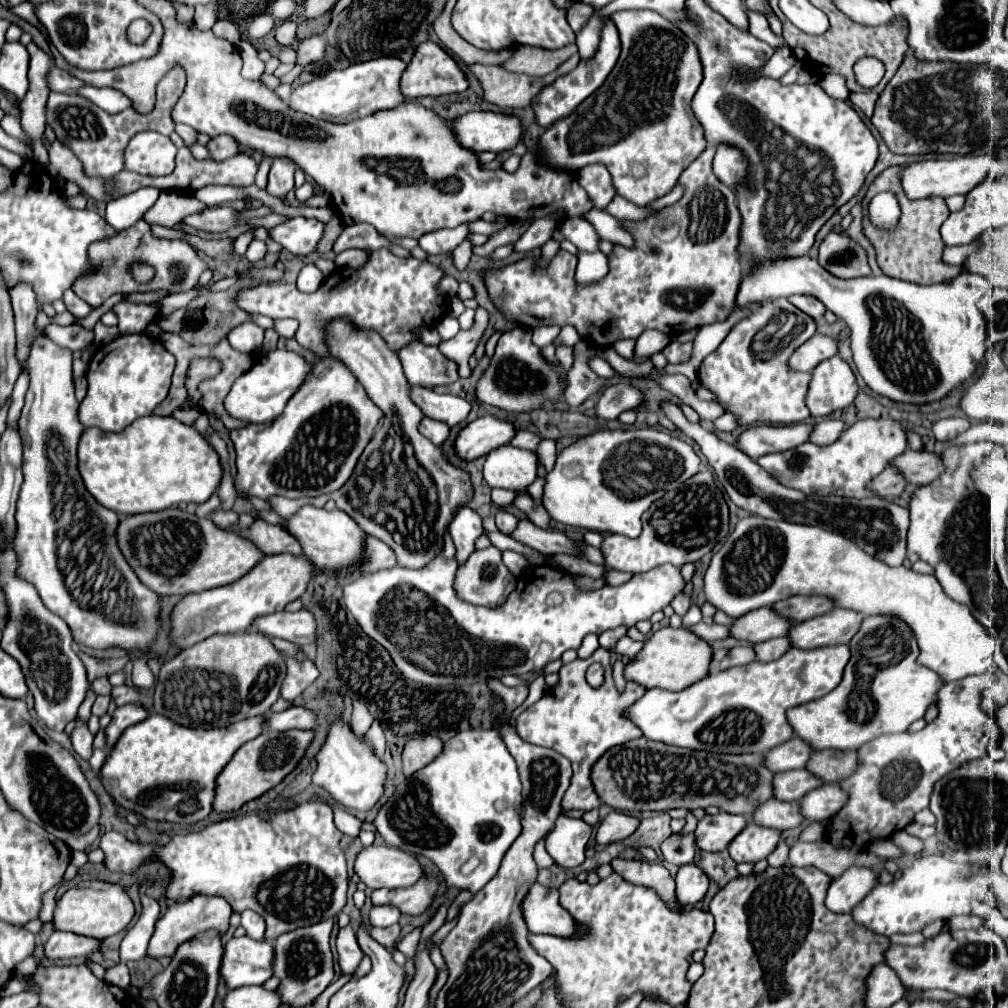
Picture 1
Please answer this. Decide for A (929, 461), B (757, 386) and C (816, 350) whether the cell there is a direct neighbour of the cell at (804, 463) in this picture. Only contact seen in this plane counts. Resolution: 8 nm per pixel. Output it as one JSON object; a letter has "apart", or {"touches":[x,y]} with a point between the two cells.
{"A":{"touches":[898,456]},"B":"apart","C":"apart"}

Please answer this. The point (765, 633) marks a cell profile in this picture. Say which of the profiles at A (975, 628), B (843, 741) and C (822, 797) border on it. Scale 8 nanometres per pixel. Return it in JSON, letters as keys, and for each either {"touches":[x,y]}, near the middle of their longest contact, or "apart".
{"A":{"touches":[753,610]},"B":"apart","C":"apart"}

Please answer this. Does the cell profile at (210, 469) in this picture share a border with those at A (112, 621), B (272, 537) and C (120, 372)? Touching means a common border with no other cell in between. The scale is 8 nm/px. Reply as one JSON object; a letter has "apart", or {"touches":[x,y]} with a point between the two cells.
{"A":{"touches":[84,483]},"B":"apart","C":{"touches":[121,430]}}

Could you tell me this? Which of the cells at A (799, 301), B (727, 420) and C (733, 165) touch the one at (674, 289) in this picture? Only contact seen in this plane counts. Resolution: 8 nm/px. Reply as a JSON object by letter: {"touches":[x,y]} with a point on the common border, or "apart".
{"A":"apart","B":"apart","C":{"touches":[715,174]}}

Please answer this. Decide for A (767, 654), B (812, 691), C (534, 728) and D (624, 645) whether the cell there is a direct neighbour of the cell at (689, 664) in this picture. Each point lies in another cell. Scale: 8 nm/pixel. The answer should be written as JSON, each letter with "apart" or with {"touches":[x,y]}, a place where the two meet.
{"A":"apart","B":{"touches":[683,688]},"C":{"touches":[638,682]},"D":{"touches":[640,650]}}

